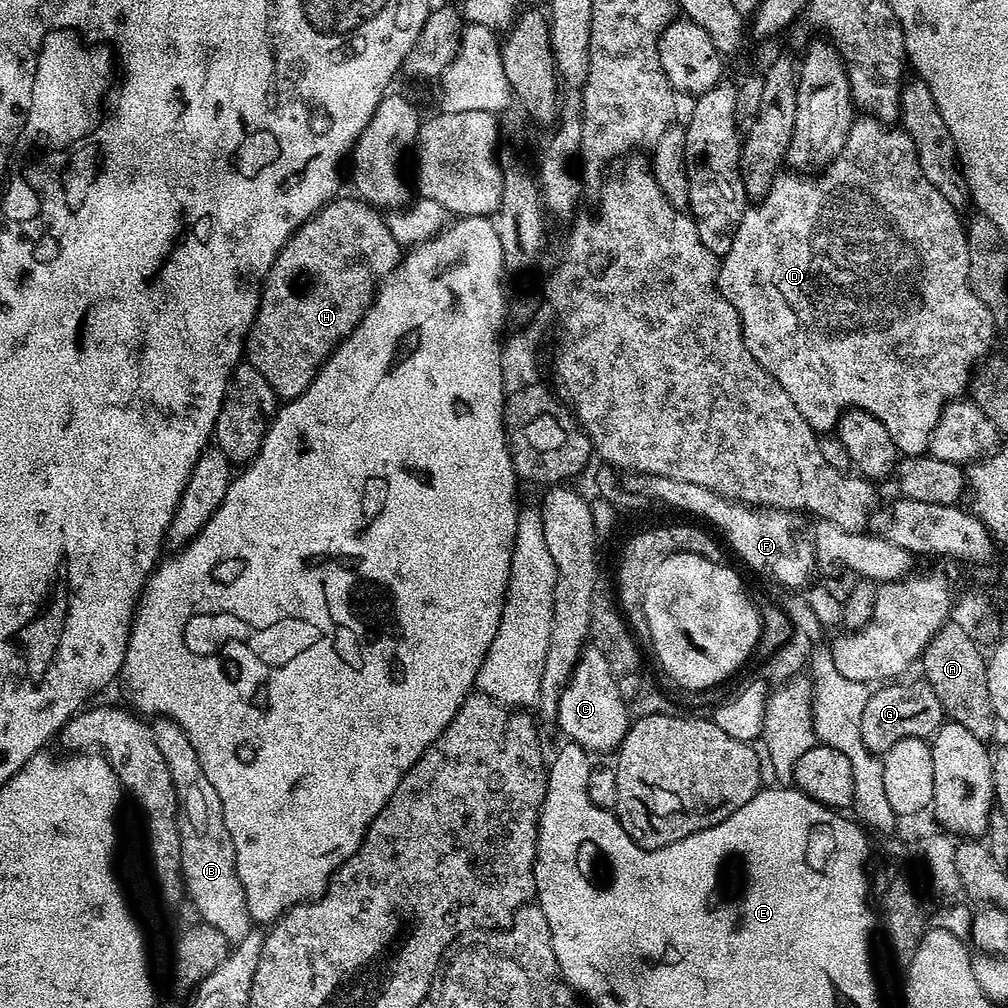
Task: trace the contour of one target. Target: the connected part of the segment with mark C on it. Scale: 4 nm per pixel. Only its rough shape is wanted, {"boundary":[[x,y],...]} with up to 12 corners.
{"boundary":[[585,647],[555,721],[590,754],[615,753],[629,709],[600,648]]}

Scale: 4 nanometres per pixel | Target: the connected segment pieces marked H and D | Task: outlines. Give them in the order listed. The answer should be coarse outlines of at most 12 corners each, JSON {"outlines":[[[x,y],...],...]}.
{"outlines":[[[359,198],[292,233],[244,341],[301,396],[403,259]],[[870,114],[716,285],[817,434],[925,455],[998,331],[961,213]]]}

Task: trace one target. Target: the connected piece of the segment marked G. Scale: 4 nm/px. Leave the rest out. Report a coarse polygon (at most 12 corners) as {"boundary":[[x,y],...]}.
{"boundary":[[925,680],[869,695],[862,742],[882,756],[931,737],[946,713]]}

